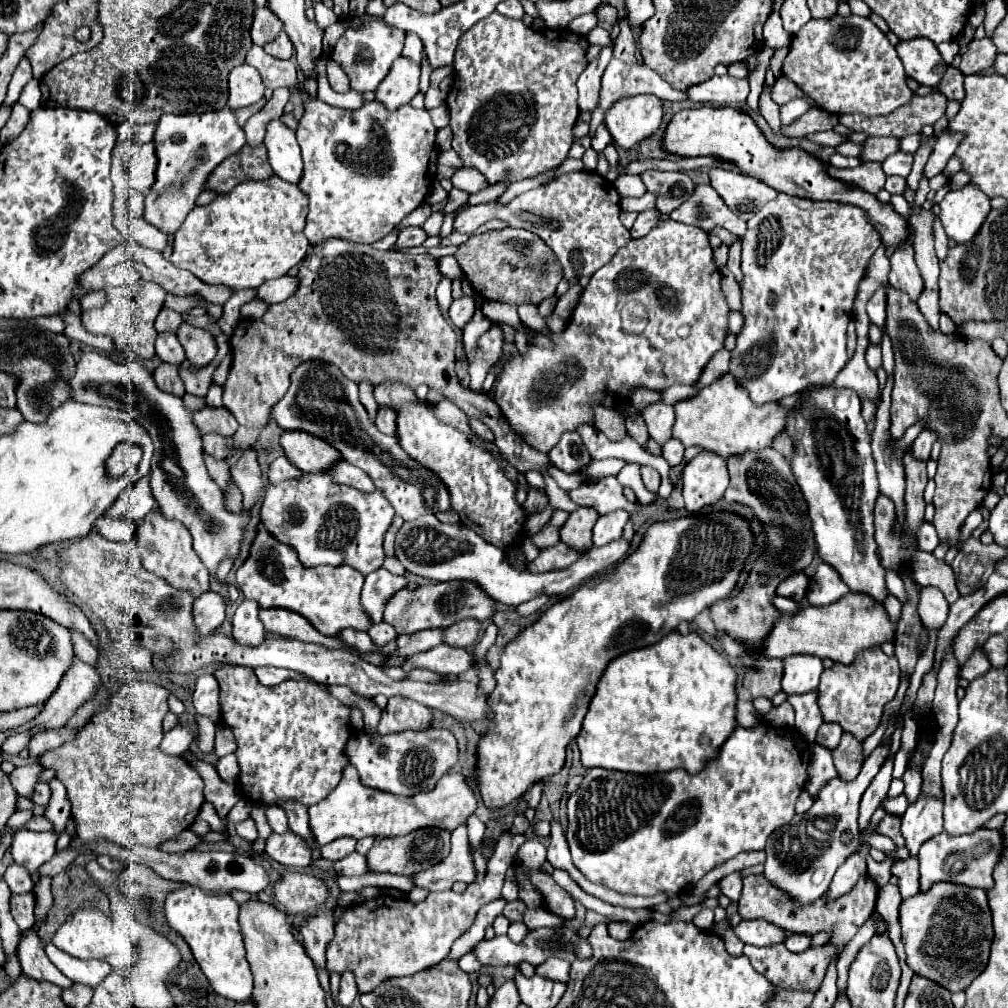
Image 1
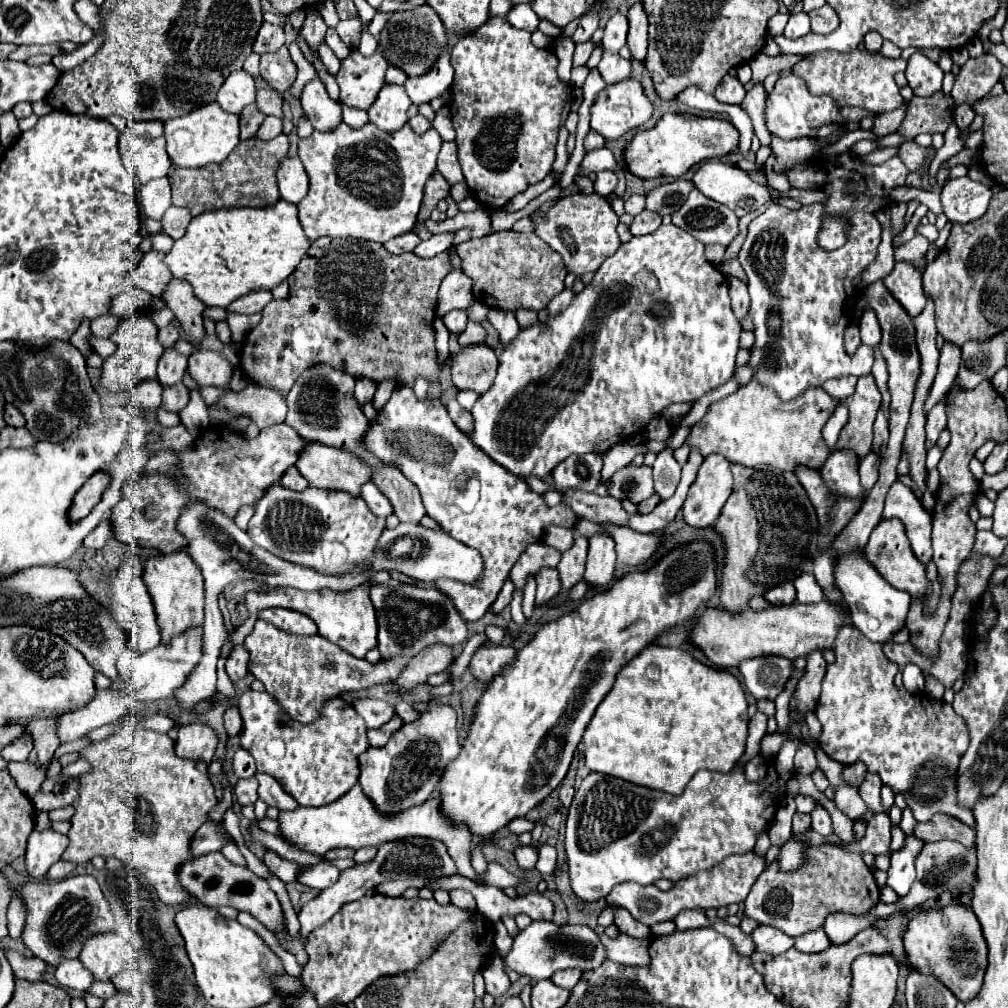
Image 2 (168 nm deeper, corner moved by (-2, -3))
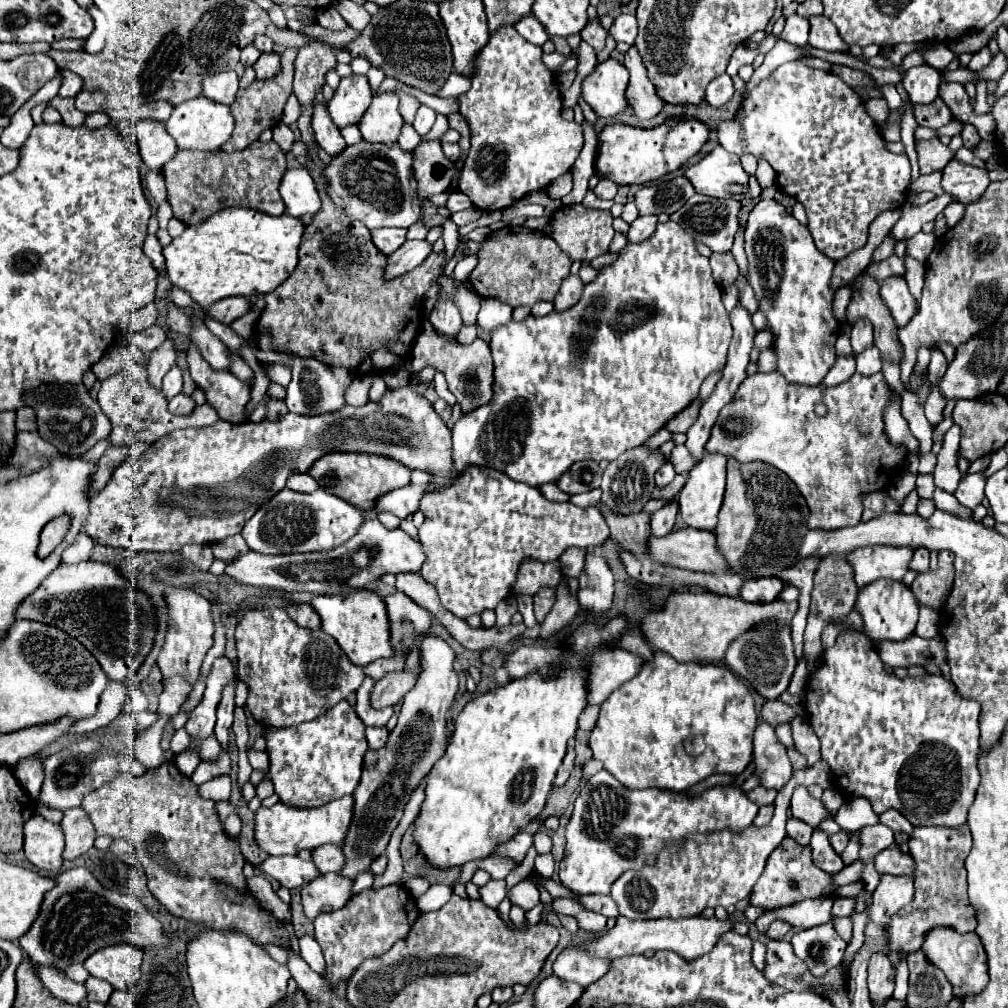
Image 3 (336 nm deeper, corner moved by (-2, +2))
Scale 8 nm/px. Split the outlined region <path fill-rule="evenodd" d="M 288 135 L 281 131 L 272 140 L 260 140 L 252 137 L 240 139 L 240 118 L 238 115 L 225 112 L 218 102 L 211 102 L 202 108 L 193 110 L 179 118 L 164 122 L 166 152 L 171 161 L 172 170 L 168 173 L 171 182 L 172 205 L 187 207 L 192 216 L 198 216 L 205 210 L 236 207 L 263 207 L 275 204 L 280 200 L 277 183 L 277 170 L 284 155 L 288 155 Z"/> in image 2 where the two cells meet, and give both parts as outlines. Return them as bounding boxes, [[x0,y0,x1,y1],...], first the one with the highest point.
[[164,102,240,169],[168,131,288,216]]

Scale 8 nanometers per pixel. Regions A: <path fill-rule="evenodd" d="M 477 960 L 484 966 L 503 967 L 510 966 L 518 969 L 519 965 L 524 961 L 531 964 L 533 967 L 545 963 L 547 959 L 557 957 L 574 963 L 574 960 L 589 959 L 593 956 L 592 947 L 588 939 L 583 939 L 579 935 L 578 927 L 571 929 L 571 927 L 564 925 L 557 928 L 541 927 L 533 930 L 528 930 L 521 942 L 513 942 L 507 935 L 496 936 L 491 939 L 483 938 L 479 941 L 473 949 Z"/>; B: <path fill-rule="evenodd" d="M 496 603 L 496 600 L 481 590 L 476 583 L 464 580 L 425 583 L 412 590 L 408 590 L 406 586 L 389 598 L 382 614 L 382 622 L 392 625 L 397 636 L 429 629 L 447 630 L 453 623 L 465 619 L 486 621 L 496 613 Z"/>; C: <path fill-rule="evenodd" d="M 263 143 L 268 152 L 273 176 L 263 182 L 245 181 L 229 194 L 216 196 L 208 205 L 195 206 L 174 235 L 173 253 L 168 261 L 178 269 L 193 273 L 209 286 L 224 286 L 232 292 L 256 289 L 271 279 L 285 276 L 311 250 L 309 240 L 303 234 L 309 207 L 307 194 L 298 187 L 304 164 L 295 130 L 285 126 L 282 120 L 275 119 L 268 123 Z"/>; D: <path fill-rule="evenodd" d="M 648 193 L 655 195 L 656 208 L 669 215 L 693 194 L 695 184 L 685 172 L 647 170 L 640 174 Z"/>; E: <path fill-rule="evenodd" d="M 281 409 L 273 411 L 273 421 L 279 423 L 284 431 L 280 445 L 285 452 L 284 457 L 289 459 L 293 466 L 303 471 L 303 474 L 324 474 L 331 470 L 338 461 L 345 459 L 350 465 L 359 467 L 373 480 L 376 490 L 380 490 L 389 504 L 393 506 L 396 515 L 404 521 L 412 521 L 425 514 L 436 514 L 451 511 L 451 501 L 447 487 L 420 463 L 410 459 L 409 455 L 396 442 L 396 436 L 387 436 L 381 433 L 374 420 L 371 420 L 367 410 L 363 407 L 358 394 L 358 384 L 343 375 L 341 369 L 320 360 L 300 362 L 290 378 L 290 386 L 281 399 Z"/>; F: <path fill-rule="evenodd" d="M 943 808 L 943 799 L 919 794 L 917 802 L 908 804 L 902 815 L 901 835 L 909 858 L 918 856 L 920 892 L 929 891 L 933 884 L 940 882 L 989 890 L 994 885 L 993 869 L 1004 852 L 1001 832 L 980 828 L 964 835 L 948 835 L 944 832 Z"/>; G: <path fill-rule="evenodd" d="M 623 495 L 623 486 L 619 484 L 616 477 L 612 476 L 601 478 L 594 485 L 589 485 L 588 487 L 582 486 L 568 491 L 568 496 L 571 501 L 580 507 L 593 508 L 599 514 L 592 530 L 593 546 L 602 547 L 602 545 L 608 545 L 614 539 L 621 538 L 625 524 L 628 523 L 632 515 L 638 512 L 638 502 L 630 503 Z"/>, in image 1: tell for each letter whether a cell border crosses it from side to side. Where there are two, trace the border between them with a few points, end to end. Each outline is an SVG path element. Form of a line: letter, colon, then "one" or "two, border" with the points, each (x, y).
A: one
B: one
C: two, border (273, 174), (285, 181), (297, 185)
D: one
E: two, border (284, 432), (295, 429), (314, 434), (331, 444), (340, 453), (342, 458)
F: two, border (943, 832), (938, 832), (929, 838), (919, 848), (918, 855)
G: two, border (599, 516), (613, 510), (623, 509), (630, 517)

